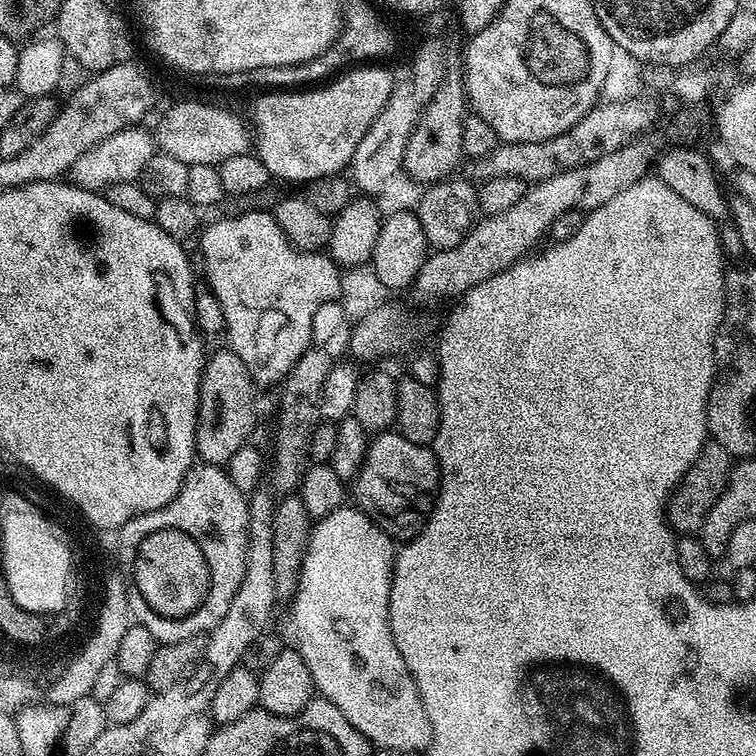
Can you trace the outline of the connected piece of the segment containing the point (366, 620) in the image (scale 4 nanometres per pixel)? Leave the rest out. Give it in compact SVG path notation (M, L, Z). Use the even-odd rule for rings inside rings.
M351 507L339 508L334 514L330 514L324 520L319 521L312 529L312 536L308 539L308 549L304 555L304 565L300 571L300 585L294 597L297 640L295 643L298 645L298 651L302 654L306 666L310 666L315 691L323 699L329 700L334 706L338 706L338 710L342 710L342 714L346 714L346 718L354 726L354 730L361 732L373 746L377 749L393 748L394 750L402 750L406 754L420 752L423 748L425 751L432 742L432 723L424 709L416 679L412 677L412 671L408 669L408 663L402 658L402 654L394 642L392 623L388 621L388 603L390 602L392 568L394 565L394 541L377 524L374 524L369 516L364 515L355 507L352 507L353 509Z

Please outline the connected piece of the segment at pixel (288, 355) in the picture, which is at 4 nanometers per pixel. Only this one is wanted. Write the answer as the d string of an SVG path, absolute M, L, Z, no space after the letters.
M244 212L229 220L220 220L208 229L203 229L199 237L200 248L204 251L204 268L212 283L212 292L224 311L224 324L228 327L231 351L246 362L257 385L279 385L288 379L292 368L302 358L305 351L313 346L312 328L317 327L315 314L324 303L341 299L341 269L331 255L323 251L304 252L288 240L280 229L275 215L268 212Z

